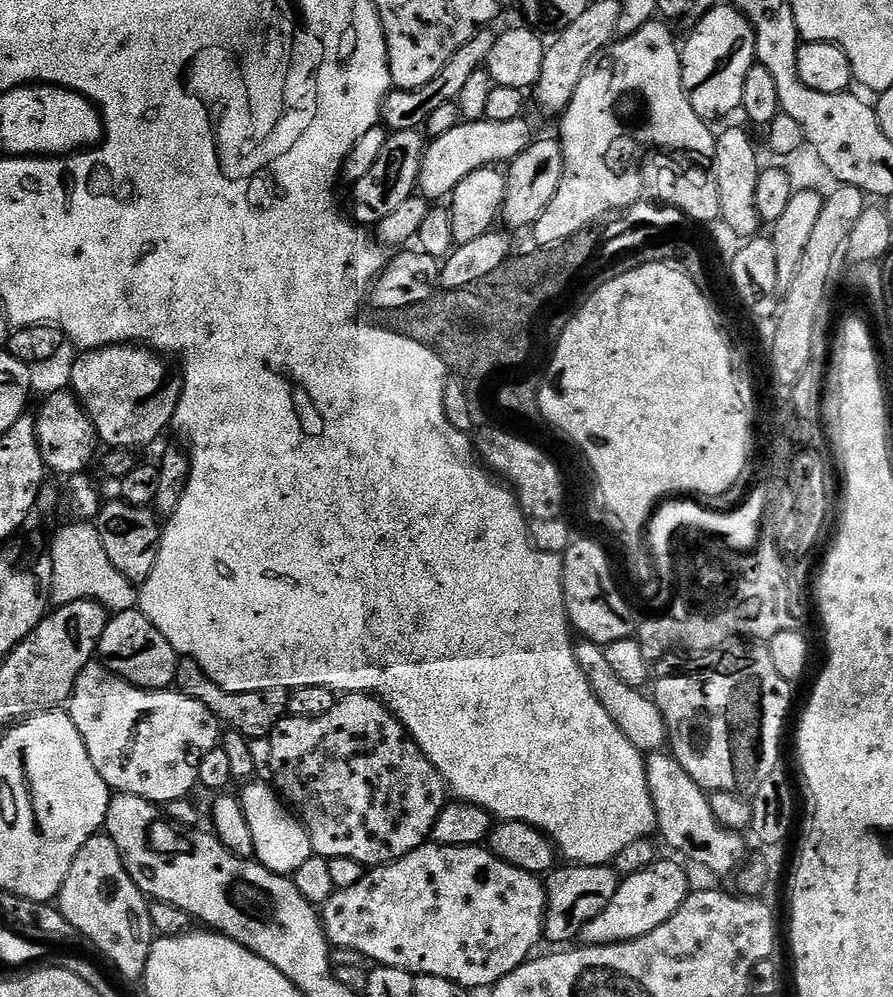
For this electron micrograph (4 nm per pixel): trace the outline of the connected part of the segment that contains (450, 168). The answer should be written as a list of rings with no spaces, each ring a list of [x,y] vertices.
[[[528,118],[511,120],[510,122],[494,122],[490,119],[462,122],[449,130],[447,134],[435,137],[425,147],[420,171],[419,195],[429,202],[440,202],[443,198],[451,197],[452,191],[474,170],[490,168],[510,162],[522,150],[532,145],[534,133]]]

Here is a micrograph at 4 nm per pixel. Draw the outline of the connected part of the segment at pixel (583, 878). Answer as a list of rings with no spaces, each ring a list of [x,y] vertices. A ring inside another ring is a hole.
[[[572,864],[564,867],[568,868],[557,867],[546,876],[543,939],[549,940],[552,946],[571,945],[581,930],[594,922],[594,918],[598,918],[606,906],[610,906],[621,881],[615,867],[607,864]]]

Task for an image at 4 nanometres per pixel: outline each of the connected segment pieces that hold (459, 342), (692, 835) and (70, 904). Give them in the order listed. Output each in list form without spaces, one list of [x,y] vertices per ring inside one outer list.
[[[652,202],[630,204],[615,209],[604,216],[599,216],[587,228],[578,230],[578,234],[554,246],[533,247],[532,252],[524,252],[521,256],[509,256],[506,263],[498,266],[498,270],[494,270],[494,274],[486,274],[486,278],[478,278],[478,282],[470,282],[470,286],[440,290],[426,302],[418,302],[418,306],[406,306],[387,313],[387,327],[434,350],[434,354],[438,354],[445,369],[455,379],[463,380],[469,389],[475,390],[487,376],[494,375],[499,368],[516,368],[527,358],[528,351],[532,348],[532,323],[535,322],[536,315],[543,310],[544,304],[558,299],[567,290],[568,283],[591,262],[592,255],[599,250],[603,240],[616,240],[619,236],[642,227],[643,224],[665,224],[666,227],[672,228],[679,220],[682,220],[679,208],[657,206]]]
[[[664,750],[653,752],[645,759],[644,769],[656,811],[658,836],[674,851],[681,852],[685,861],[693,860],[698,867],[716,876],[731,877],[745,863],[745,837],[741,833],[728,831],[716,821],[714,810],[710,810],[709,793],[700,788],[698,782],[686,774],[686,770],[682,770],[675,756]]]
[[[106,834],[91,836],[78,850],[70,874],[58,897],[59,915],[74,926],[81,937],[85,936],[128,980],[139,981],[146,970],[154,933],[150,922],[150,900],[130,878],[118,854],[118,846]]]

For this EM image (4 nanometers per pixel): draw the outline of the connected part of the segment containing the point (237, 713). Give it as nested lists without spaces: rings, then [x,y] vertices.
[[[187,658],[176,661],[174,688],[175,691],[202,702],[202,706],[206,706],[206,710],[215,714],[221,725],[227,726],[233,732],[240,732],[252,742],[271,737],[274,726],[278,726],[278,722],[288,715],[289,689],[271,688],[261,692],[227,692],[225,688],[218,686],[218,682],[214,682],[207,676],[202,666],[198,666],[198,662]]]

